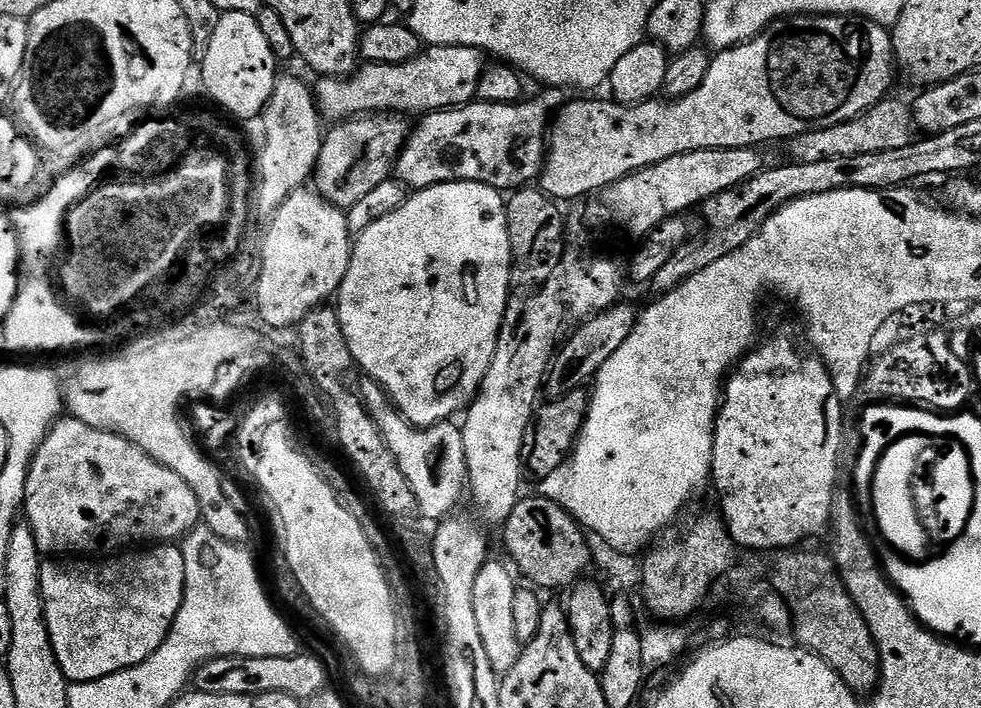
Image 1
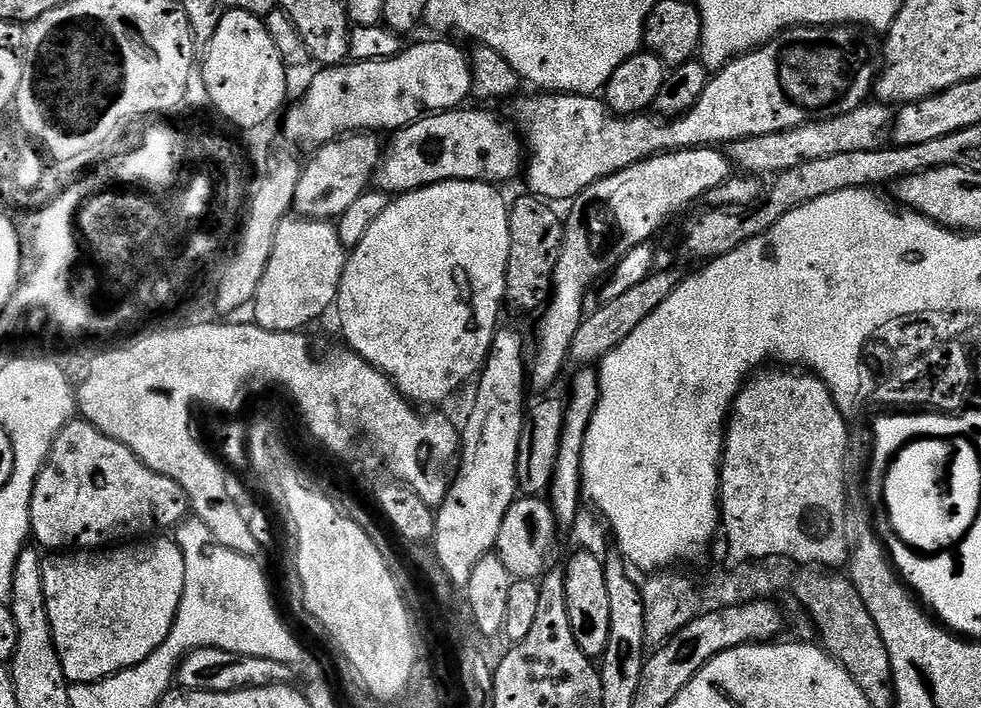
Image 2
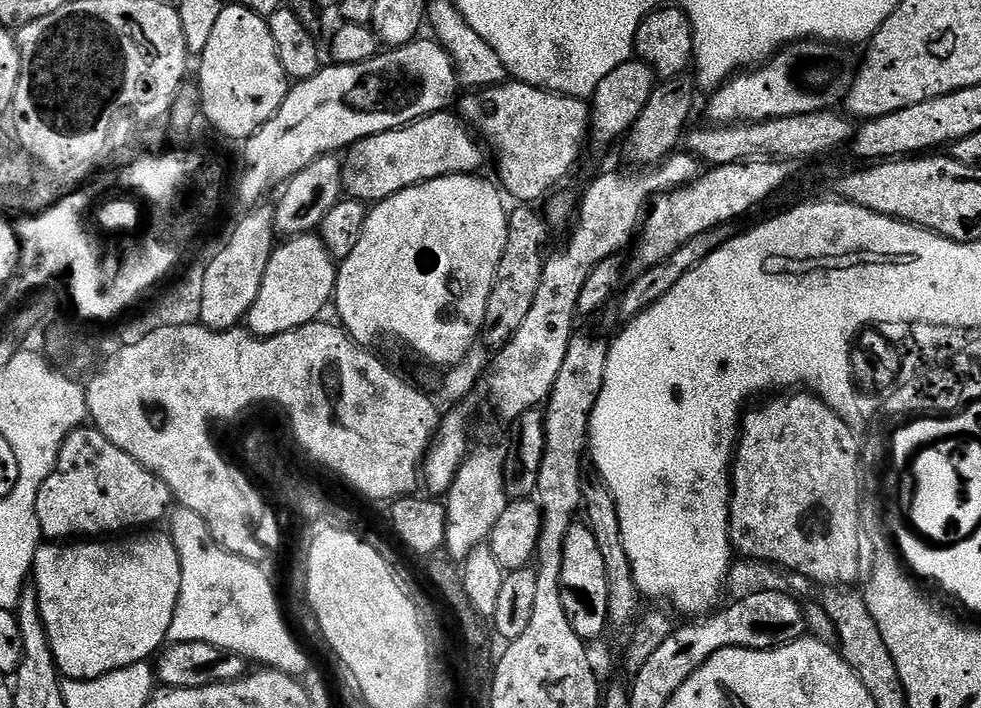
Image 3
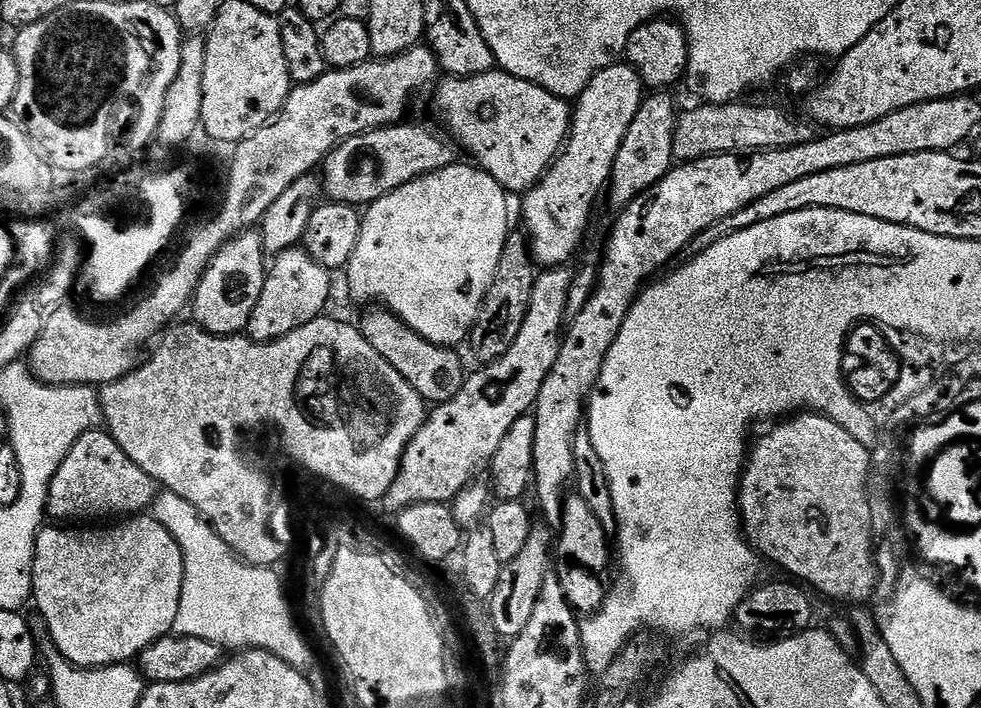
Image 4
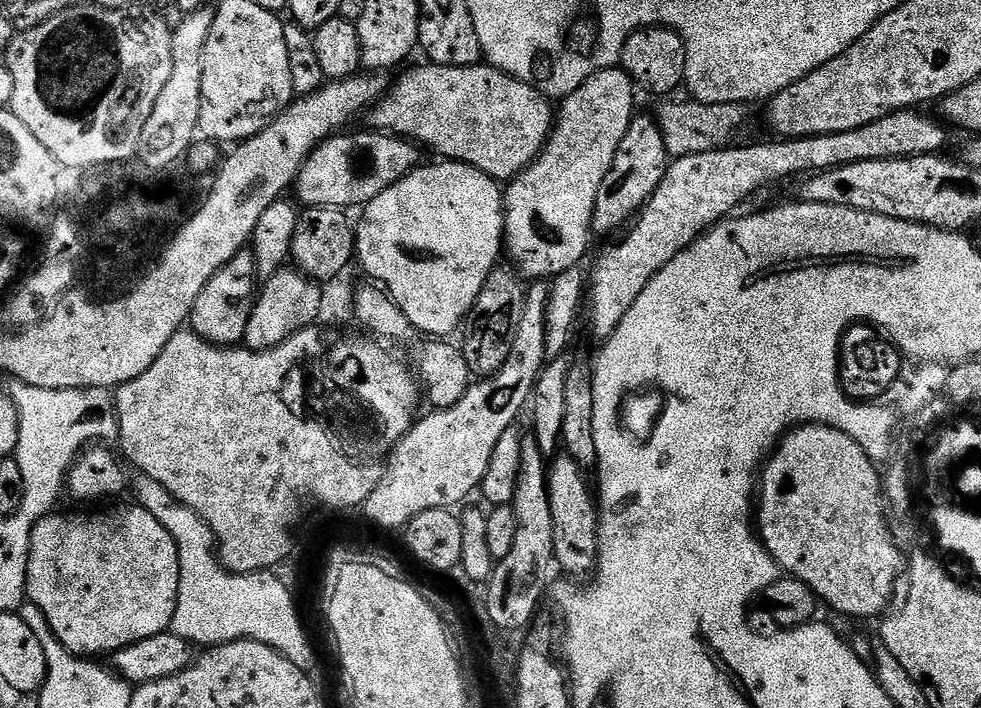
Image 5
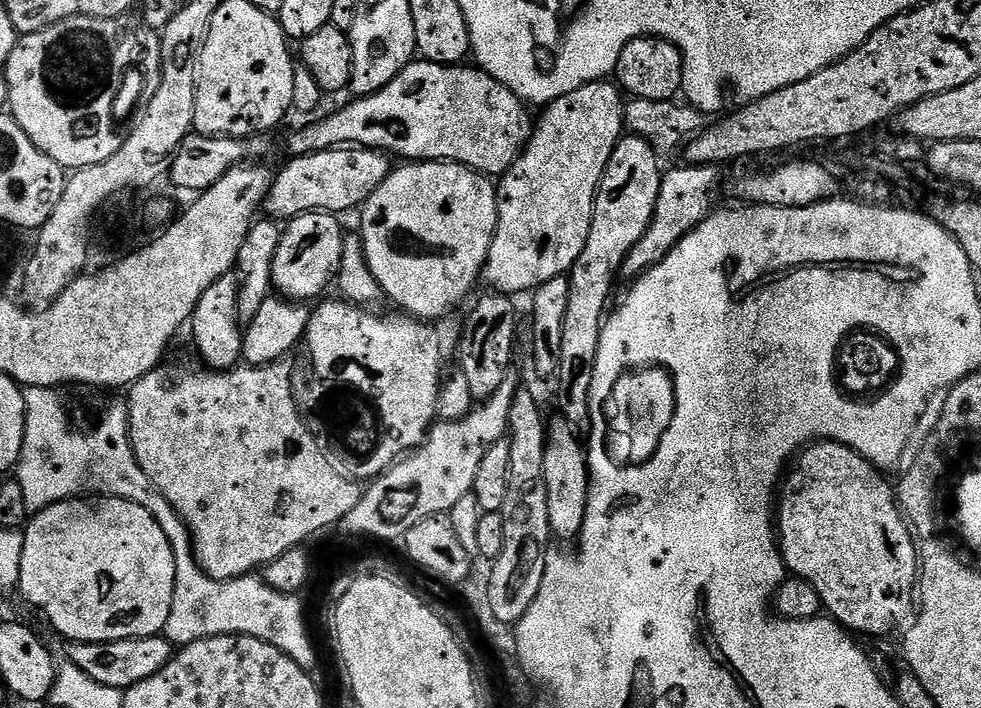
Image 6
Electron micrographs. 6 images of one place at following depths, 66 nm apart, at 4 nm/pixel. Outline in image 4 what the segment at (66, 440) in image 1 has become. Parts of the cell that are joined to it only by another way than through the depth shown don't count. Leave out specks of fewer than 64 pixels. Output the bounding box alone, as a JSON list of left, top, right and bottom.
[47,430,157,522]

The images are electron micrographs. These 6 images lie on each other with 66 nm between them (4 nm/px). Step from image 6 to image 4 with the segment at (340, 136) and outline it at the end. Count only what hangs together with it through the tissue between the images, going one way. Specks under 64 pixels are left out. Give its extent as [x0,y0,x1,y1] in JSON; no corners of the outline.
[435,70,574,194]

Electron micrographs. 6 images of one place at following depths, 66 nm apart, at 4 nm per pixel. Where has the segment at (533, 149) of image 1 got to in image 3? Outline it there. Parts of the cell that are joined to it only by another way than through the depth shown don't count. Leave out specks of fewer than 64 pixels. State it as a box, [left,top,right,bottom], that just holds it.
[342,110,485,202]

